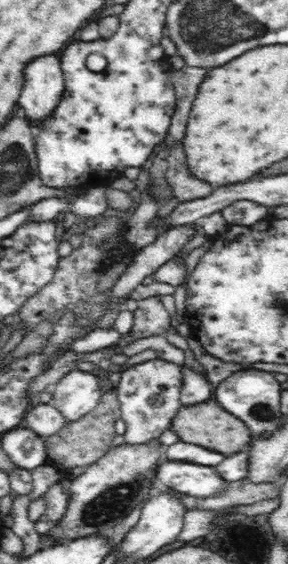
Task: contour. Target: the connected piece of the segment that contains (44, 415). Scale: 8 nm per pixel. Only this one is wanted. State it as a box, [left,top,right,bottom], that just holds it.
[22,401,66,438]

